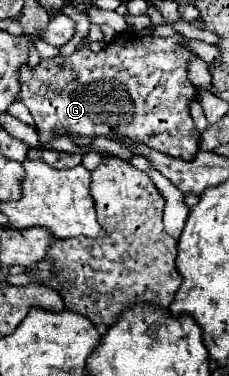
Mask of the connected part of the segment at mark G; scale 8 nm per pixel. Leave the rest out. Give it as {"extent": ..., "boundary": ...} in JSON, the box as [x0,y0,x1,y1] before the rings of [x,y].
{"extent":[18,25,200,161],"boundary":[[[160,25],[146,27],[142,31],[130,27],[128,31],[116,35],[114,41],[100,53],[90,51],[88,43],[84,43],[70,57],[42,59],[34,71],[28,71],[28,65],[24,65],[20,69],[18,101],[30,109],[40,143],[50,143],[52,137],[128,137],[164,155],[190,161],[196,157],[200,147],[200,133],[196,131],[188,111],[198,89],[188,79],[188,65],[196,53],[186,47],[184,41],[188,39],[172,25]]]}

